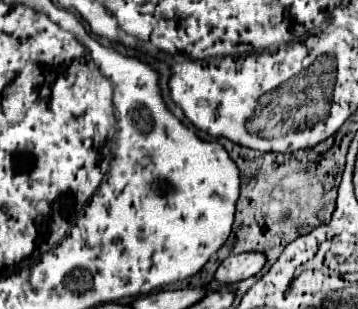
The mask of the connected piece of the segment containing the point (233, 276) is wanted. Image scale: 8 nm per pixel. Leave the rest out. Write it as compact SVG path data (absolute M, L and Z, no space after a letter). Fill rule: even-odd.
M244 252L238 256L230 256L216 270L216 280L226 284L242 282L250 276L256 276L264 268L264 264L266 256L262 252Z

